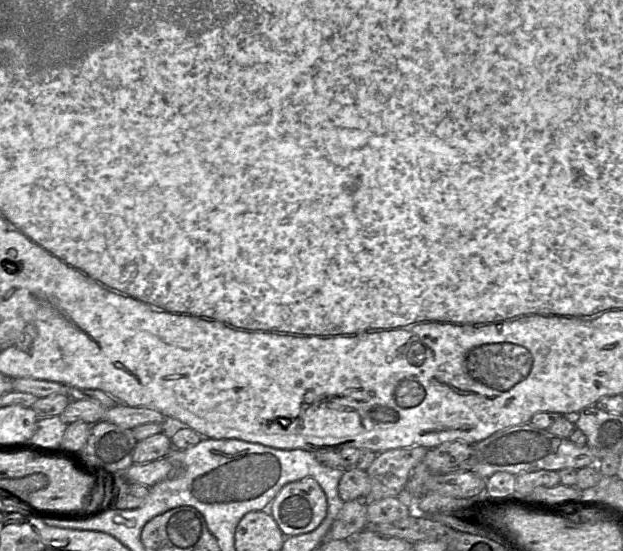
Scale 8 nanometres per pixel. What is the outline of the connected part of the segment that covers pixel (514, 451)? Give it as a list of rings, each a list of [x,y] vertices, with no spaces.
[[[530,422],[497,431],[471,446],[470,471],[483,479],[496,472],[508,472],[516,476],[539,470],[560,471],[565,468],[578,470],[585,466],[596,465],[597,462],[587,445],[576,445],[568,438],[559,438],[547,429],[536,428]]]

